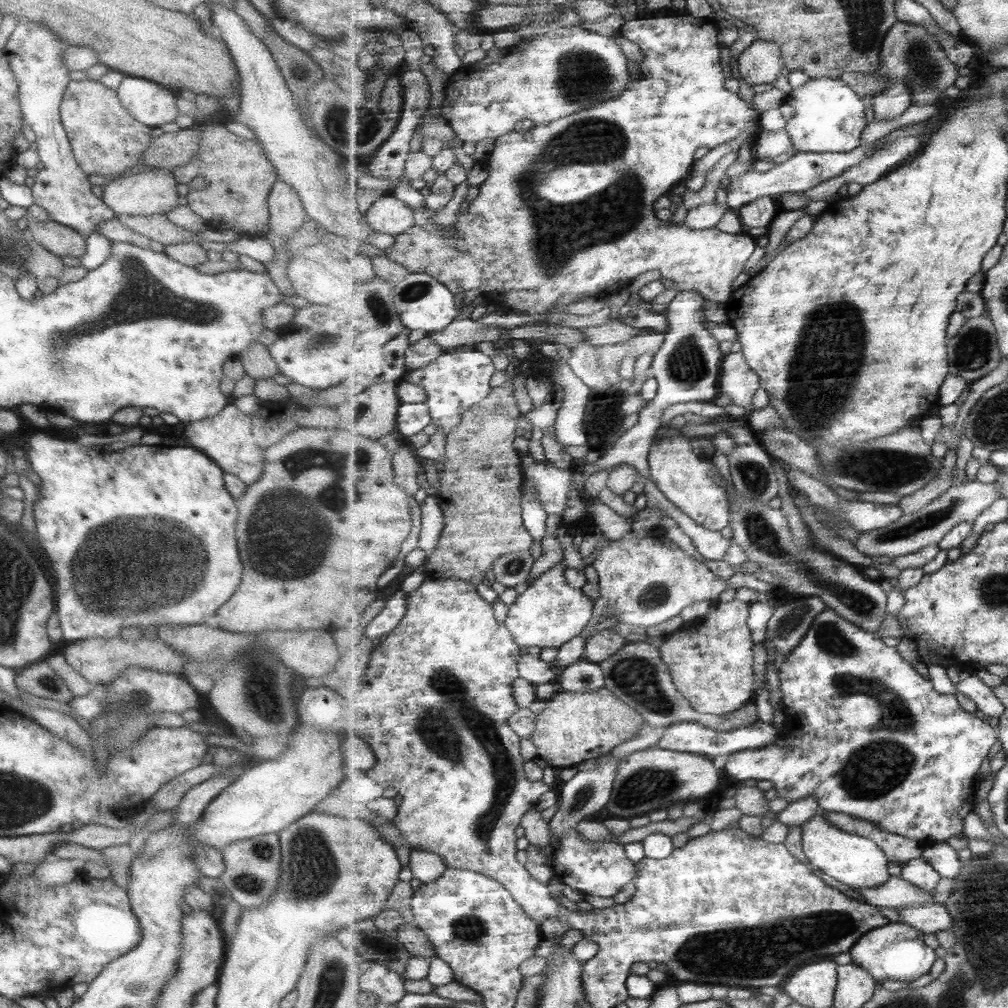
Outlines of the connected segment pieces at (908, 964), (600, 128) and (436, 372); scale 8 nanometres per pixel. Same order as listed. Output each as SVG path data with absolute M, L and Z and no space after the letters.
M904 922L892 923L882 928L875 928L863 936L854 948L850 951L853 963L868 969L882 984L885 980L918 980L924 974L930 974L938 952L926 944L926 933L911 924Z
M674 13L670 16L665 17L648 17L646 15L643 15L640 18L629 20L620 28L620 30L621 34L624 37L638 44L645 55L644 61L638 66L635 66L635 80L633 80L633 83L629 86L627 91L622 96L617 96L617 98L613 98L608 102L597 104L594 108L589 108L589 110L577 112L572 116L568 116L568 118L563 118L562 120L557 120L556 122L551 122L550 124L536 124L535 127L529 131L523 133L514 131L510 134L507 134L506 136L502 136L497 139L496 148L489 155L490 178L488 178L486 184L482 186L481 193L479 194L479 196L471 202L470 208L468 208L468 210L460 210L460 218L458 218L458 224L456 224L456 226L454 226L454 228L452 228L451 230L442 230L442 228L440 228L440 226L436 226L436 224L434 224L434 220L432 220L434 219L434 217L436 217L436 214L438 214L439 210L432 210L432 208L429 208L429 206L426 205L426 208L422 208L422 210L418 210L418 212L416 212L416 227L412 228L411 231L406 232L404 235L398 235L396 237L397 243L394 244L391 249L386 250L386 254L392 260L394 260L394 262L398 262L402 264L402 266L405 266L410 273L426 273L435 276L438 280L441 280L443 284L446 284L450 289L454 290L455 294L462 294L462 292L468 292L469 290L478 290L486 296L490 294L491 301L500 301L504 304L504 306L506 306L506 309L509 309L515 313L526 314L526 316L538 316L539 314L542 314L542 316L547 316L544 321L540 321L539 323L545 323L551 325L552 327L557 326L556 324L558 324L558 322L560 322L560 320L564 318L564 313L561 313L561 310L563 310L563 308L566 308L566 306L570 306L570 304L576 304L585 297L603 298L604 296L620 293L620 291L622 291L623 289L628 288L630 284L632 284L632 282L636 280L636 278L640 278L642 274L646 274L646 272L652 272L652 270L659 270L661 272L662 277L668 278L668 280L675 281L678 284L679 292L697 291L702 293L703 296L707 298L707 300L715 301L716 303L723 305L728 304L735 296L733 288L734 282L736 282L736 278L738 278L738 276L740 276L740 274L744 272L744 266L746 266L746 262L748 262L748 260L752 258L752 254L754 254L754 252L756 252L756 248L758 248L757 238L751 236L748 233L739 235L723 232L721 226L708 228L708 230L694 230L694 228L688 228L688 226L686 226L685 224L681 226L676 226L674 222L668 221L668 217L665 217L664 215L661 215L660 212L656 211L656 202L658 202L658 200L660 200L662 196L669 195L670 192L673 191L674 186L678 184L678 182L688 180L692 176L692 172L694 170L694 165L696 162L696 152L698 152L700 148L706 147L709 150L714 148L718 149L721 144L732 142L732 140L740 138L740 136L742 136L742 132L748 131L751 132L749 137L751 136L751 138L755 142L755 139L762 131L760 127L761 113L754 109L754 107L752 108L752 106L750 106L750 102L742 100L742 96L739 96L738 93L732 93L728 91L728 88L726 88L727 74L726 72L724 72L724 66L722 66L722 48L720 48L721 42L719 39L722 30L719 28L714 19L710 19L709 17L695 18L689 14L682 15L679 13Z
M474 347L450 350L438 360L424 368L413 370L403 379L426 387L429 392L427 403L432 413L432 423L438 429L452 435L457 428L462 426L465 414L486 400L493 391L492 376L496 374L496 364L489 354L480 352Z

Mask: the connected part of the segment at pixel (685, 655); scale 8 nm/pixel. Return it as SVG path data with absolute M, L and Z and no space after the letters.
M734 599L712 603L710 612L696 626L685 624L669 634L661 646L664 661L670 666L676 687L703 713L730 715L756 700L754 676L755 638L750 626L750 603Z

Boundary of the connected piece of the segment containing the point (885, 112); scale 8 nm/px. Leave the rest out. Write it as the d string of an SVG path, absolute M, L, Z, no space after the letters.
M905 84L888 87L873 98L873 112L878 120L891 120L902 116L915 105L912 91Z

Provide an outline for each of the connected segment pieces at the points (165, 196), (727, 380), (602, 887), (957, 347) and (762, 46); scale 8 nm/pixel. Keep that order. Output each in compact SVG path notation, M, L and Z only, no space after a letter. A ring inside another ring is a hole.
M144 168L132 175L114 179L108 186L103 186L102 200L118 216L120 214L148 216L166 214L178 207L177 184L171 170Z
M744 351L730 353L723 362L720 391L733 398L748 413L755 410L757 392L763 388L761 376L751 367Z
M575 828L565 834L565 839L554 851L554 874L562 882L578 889L582 894L604 898L618 896L638 876L637 862L628 858L625 844L613 840L588 842Z
M989 315L980 318L969 318L968 324L960 334L949 342L949 359L951 360L951 374L960 375L970 382L984 378L992 370L1002 364L1003 350L999 341L997 325Z
M758 39L739 59L741 76L750 85L774 84L787 67L783 48L772 41Z

